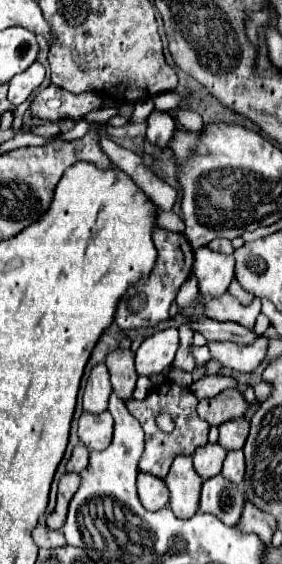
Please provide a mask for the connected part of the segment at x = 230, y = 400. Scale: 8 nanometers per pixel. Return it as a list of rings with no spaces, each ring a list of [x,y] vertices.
[[[227,388],[213,398],[199,400],[197,414],[211,426],[221,426],[223,422],[243,418],[251,406],[259,406],[259,400],[249,404],[237,388]]]

